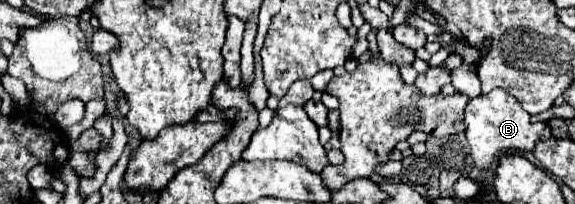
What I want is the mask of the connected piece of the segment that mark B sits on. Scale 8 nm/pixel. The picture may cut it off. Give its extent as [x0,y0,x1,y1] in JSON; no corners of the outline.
[463,89,552,169]

